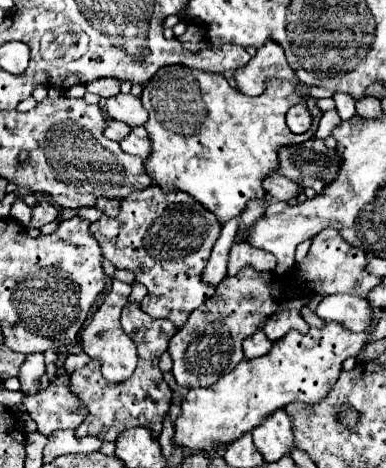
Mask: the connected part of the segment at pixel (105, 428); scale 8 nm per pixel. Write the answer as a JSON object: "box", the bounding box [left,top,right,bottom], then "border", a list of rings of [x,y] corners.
{"box":[69,304,177,440],"border":[[[127,304],[121,316],[123,330],[127,330],[129,338],[135,342],[139,350],[139,362],[130,378],[125,382],[107,382],[101,372],[99,364],[91,360],[85,368],[71,374],[69,388],[81,398],[81,402],[89,408],[89,416],[79,428],[77,436],[97,436],[101,440],[115,440],[125,428],[131,426],[145,426],[155,432],[155,438],[161,432],[161,424],[167,416],[167,408],[171,404],[171,388],[163,380],[159,369],[159,356],[167,350],[169,340],[177,332],[177,328],[169,320],[155,320],[149,318],[137,304]]]}

